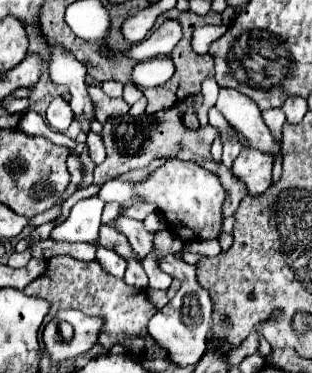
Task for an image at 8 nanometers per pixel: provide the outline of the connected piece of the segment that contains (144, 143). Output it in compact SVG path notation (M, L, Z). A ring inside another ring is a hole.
M174 105L174 107L168 107L168 109L162 109L154 115L140 115L140 117L132 117L132 129L114 129L112 123L106 123L104 125L104 145L106 145L106 161L102 165L98 165L94 169L94 183L96 185L102 185L106 183L108 179L114 179L122 173L128 173L128 171L134 171L134 169L142 169L142 167L148 167L154 159L162 159L162 157L178 157L178 159L184 159L184 161L194 161L194 163L200 163L202 167L206 167L208 171L214 171L222 177L222 185L226 187L226 191L230 191L230 199L226 199L226 217L234 215L234 211L238 209L240 201L246 197L246 183L240 181L238 177L232 175L230 169L226 169L224 165L212 161L212 155L210 155L210 145L214 141L214 137L218 135L218 131L214 127L200 127L200 129L188 129L182 121L182 113L180 109Z

